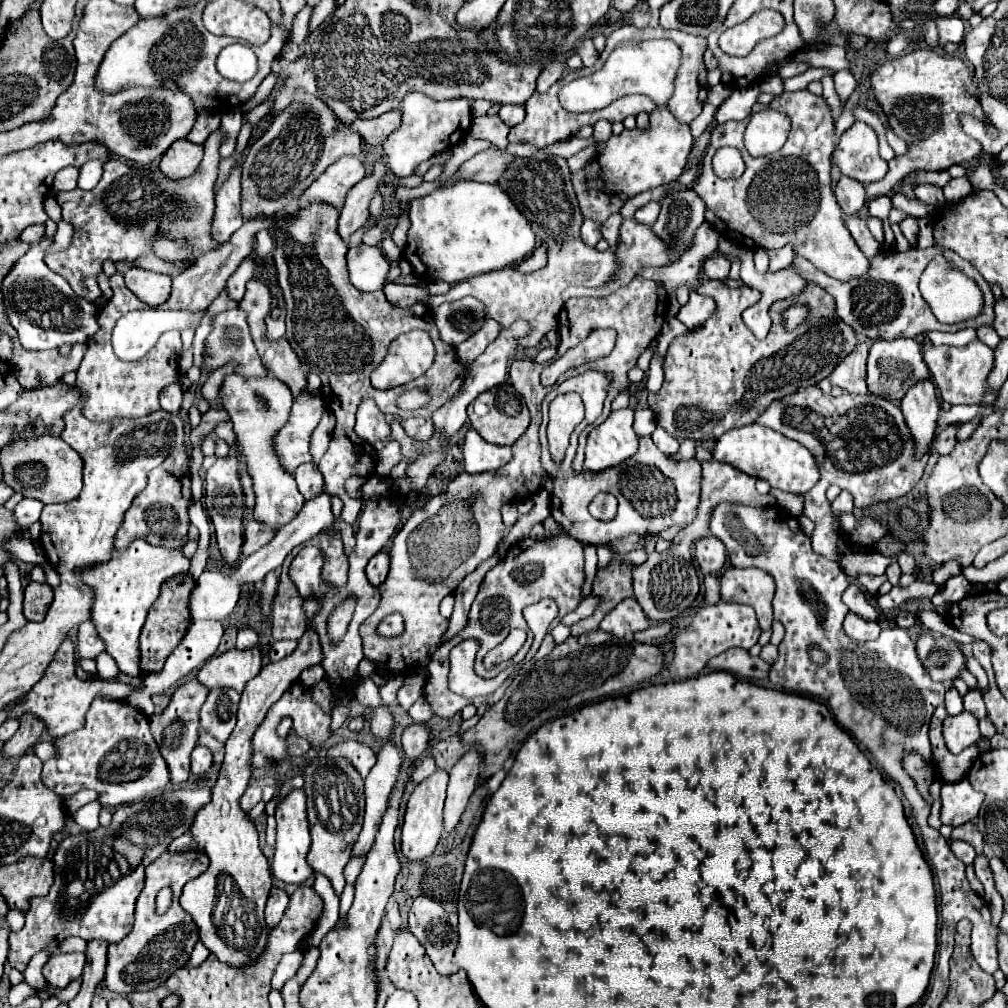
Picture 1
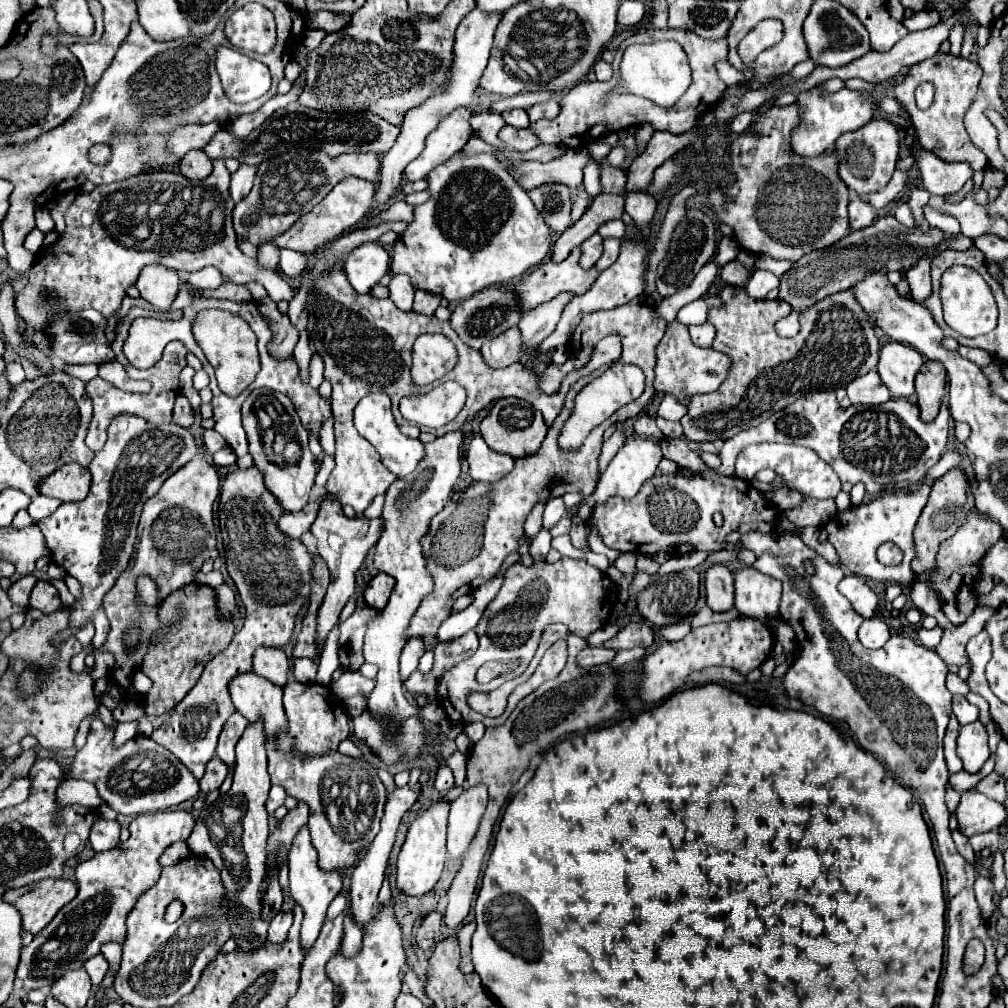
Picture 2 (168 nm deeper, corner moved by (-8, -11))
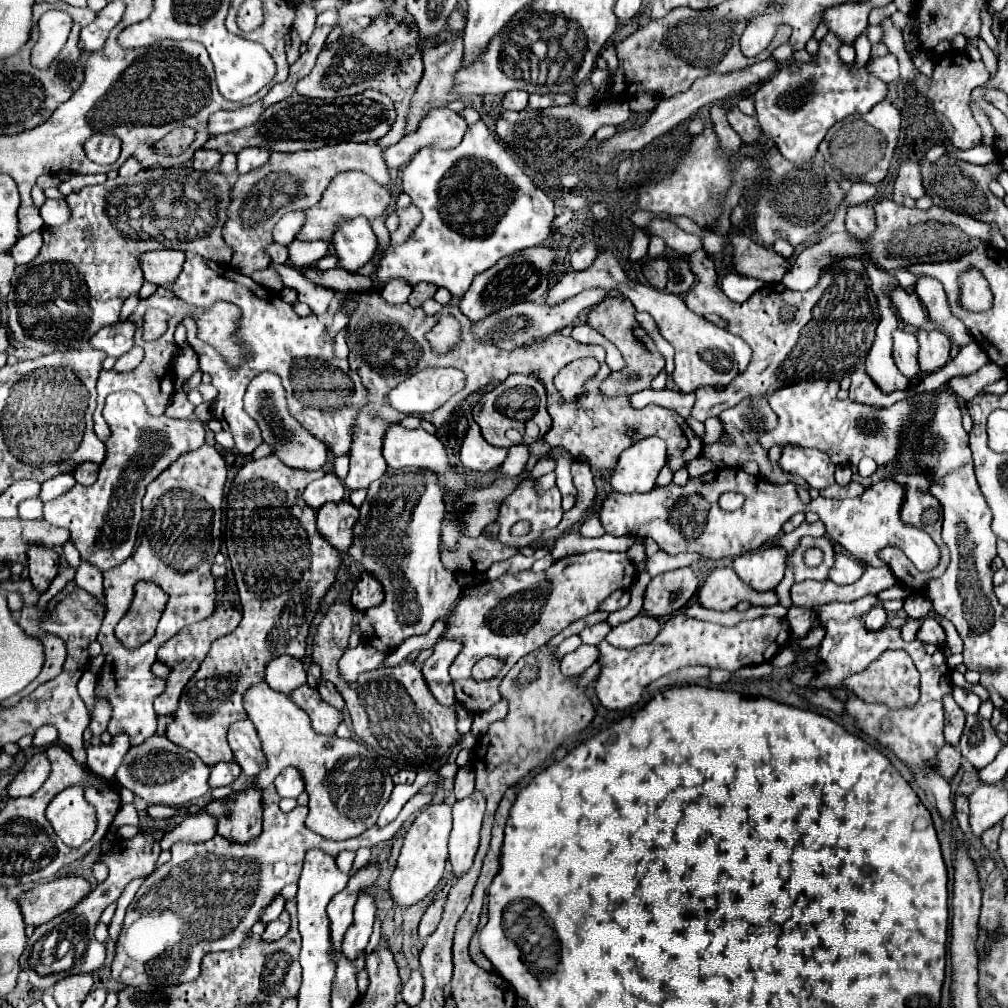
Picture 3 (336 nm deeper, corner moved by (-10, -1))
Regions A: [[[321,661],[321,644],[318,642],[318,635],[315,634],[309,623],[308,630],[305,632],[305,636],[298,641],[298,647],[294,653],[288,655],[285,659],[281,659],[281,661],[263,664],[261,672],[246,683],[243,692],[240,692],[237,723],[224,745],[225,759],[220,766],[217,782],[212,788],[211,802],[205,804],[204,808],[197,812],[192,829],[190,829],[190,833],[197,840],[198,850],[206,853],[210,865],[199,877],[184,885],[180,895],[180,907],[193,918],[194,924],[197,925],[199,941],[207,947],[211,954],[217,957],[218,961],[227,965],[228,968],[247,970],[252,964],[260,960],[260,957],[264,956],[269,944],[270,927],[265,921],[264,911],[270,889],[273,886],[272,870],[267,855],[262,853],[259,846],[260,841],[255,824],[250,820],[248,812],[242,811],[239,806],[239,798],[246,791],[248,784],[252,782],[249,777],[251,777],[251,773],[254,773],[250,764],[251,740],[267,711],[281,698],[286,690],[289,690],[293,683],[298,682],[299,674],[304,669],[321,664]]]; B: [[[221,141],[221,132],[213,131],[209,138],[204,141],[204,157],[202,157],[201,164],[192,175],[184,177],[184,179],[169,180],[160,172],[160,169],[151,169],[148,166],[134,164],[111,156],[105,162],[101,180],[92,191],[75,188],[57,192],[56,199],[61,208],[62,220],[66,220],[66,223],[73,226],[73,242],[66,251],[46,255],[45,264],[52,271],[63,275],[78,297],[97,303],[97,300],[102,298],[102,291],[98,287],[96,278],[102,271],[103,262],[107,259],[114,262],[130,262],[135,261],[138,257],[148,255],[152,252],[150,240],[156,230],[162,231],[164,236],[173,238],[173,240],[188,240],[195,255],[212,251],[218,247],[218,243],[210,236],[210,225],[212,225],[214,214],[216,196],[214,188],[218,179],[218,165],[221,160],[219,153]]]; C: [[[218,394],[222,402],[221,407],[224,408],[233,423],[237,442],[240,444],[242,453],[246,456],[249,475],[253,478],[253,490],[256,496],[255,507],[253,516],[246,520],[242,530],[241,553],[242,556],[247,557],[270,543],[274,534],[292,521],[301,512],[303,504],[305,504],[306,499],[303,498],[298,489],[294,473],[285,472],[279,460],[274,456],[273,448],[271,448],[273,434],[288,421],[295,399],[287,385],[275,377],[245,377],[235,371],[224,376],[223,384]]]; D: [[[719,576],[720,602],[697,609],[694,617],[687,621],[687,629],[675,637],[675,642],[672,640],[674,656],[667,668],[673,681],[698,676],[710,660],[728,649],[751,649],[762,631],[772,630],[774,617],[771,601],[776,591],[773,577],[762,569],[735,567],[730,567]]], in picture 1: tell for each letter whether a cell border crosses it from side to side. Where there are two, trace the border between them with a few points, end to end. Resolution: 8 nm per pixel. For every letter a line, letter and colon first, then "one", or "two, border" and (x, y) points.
A: one
B: one
C: two, border (253, 516), (264, 524), (275, 532)
D: two, border (720, 601), (747, 604), (753, 609), (758, 626), (762, 630)

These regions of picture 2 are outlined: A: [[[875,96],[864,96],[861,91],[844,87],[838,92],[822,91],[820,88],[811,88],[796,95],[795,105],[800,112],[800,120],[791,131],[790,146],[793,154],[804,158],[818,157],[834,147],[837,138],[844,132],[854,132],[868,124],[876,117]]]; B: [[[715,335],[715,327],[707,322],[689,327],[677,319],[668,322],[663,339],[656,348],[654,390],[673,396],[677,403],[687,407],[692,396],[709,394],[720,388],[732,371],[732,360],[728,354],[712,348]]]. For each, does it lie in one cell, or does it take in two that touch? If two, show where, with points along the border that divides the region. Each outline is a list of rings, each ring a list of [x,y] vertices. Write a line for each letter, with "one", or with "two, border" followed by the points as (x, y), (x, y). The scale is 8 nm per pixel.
A: one
B: two, border (688, 327), (689, 337), (695, 343), (711, 347)

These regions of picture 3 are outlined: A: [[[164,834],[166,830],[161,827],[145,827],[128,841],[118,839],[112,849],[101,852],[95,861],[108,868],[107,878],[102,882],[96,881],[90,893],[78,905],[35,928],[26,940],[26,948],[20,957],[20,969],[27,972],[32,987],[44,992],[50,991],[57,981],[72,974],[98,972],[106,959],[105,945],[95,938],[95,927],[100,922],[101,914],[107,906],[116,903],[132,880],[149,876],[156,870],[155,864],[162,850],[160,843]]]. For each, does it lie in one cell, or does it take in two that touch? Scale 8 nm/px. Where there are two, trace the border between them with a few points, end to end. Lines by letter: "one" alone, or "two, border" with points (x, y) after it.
A: one

